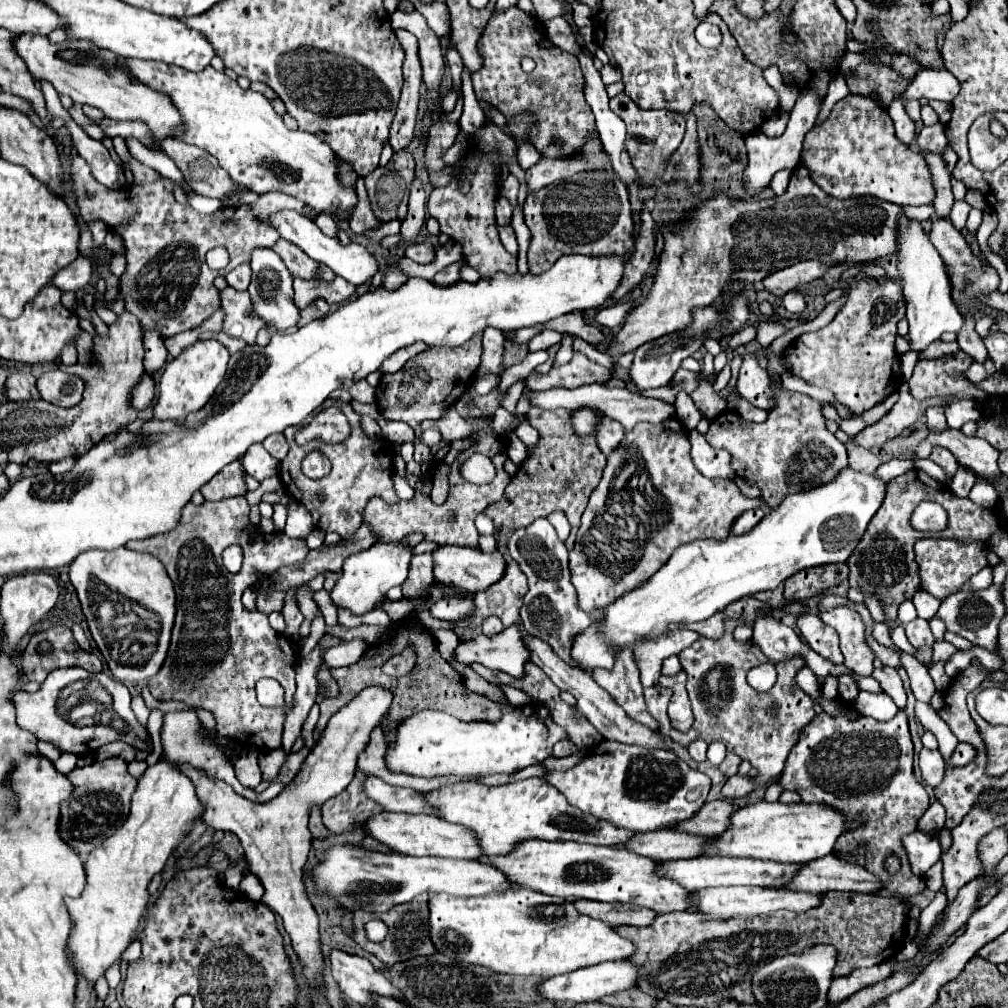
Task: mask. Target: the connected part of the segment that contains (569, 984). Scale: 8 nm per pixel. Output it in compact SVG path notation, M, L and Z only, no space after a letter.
M608 961L600 965L590 965L590 967L580 967L572 973L562 973L548 977L538 983L538 995L542 999L548 999L552 1003L588 1003L588 1001L600 1001L606 995L612 995L616 991L624 991L636 985L636 969L630 965L630 961Z

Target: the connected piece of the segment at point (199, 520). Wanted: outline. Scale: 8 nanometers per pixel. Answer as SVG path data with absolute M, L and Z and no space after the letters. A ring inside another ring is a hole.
M242 495L222 499L222 501L204 501L198 507L194 503L186 503L182 509L182 517L172 531L154 535L148 539L128 541L126 547L134 551L146 551L158 557L164 563L176 587L176 625L172 631L172 643L166 657L166 665L162 665L162 671L148 681L150 693L156 699L166 699L166 701L176 699L176 701L184 701L190 707L208 709L216 717L220 735L232 737L238 743L248 743L262 749L276 749L282 743L284 715L292 707L292 699L296 691L296 683L294 683L296 647L294 647L294 657L292 657L292 641L282 635L276 635L274 629L270 629L268 617L264 613L246 611L240 603L240 597L244 589L260 581L258 579L260 575L270 577L282 565L302 563L308 557L310 549L304 539L288 537L282 531L280 531L280 539L276 533L270 533L272 537L266 535L264 531L260 531L256 525L250 523L248 513L250 513L250 505ZM230 545L240 545L244 549L244 571L240 573L224 571L222 551ZM260 677L272 677L276 681L282 681L282 687L286 691L284 707L268 709L256 701L254 685Z

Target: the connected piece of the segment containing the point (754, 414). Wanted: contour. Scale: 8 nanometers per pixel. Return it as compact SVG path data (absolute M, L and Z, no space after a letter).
M730 389L730 393L728 393L728 401L734 403L736 413L738 413L744 421L762 423L762 421L768 417L768 411L766 411L766 409L760 409L760 407L756 407L756 405L752 405L746 397L742 397L742 395L738 393L738 389Z

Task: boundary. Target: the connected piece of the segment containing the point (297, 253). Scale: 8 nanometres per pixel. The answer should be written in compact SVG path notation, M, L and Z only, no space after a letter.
M276 241L276 245L272 247L274 253L280 255L280 259L284 261L284 265L288 267L288 271L294 277L300 279L314 279L318 273L318 263L314 259L310 259L302 249L298 249L296 245L288 243L288 241Z

